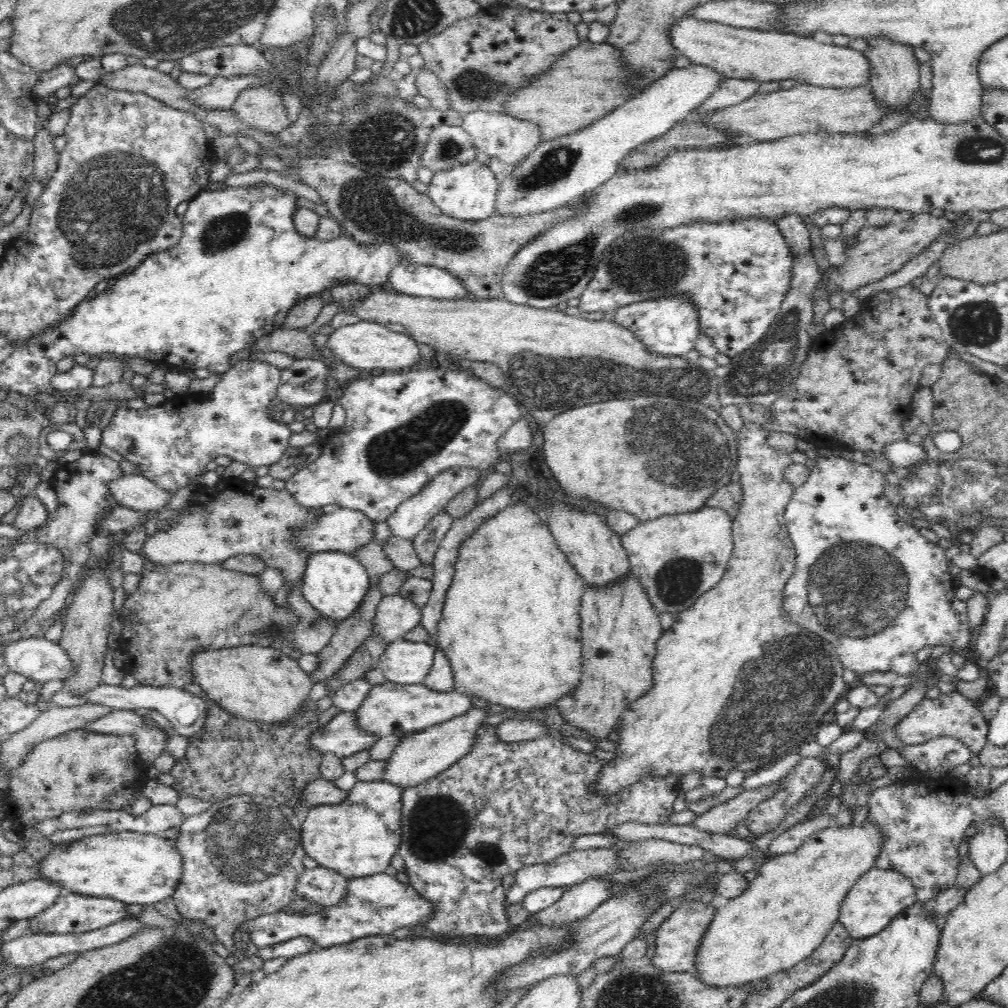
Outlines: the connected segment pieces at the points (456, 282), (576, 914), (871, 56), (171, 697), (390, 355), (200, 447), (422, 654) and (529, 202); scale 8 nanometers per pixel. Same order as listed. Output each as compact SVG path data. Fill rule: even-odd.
M400 263L390 272L393 292L408 296L458 300L471 298L458 277L430 264Z
M590 878L572 886L556 904L534 913L527 923L562 926L588 916L597 906L612 897L612 881Z
M881 36L880 38L868 38L867 44L869 44L869 48L864 51L864 55L870 64L868 86L872 89L872 96L876 104L879 104L879 108L885 112L880 120L867 130L867 134L874 137L882 135L884 132L890 132L890 130L896 130L914 118L915 114L910 113L908 108L920 88L921 63L914 57L913 46L910 44L894 42Z
M100 684L94 690L88 690L86 694L82 694L82 699L86 703L100 704L117 710L134 711L145 708L158 711L170 721L174 734L190 737L204 726L208 711L208 705L203 698L190 694L184 689L142 686L140 684L129 690L121 685Z
M358 321L335 328L328 336L325 345L338 356L337 362L360 370L384 368L386 371L400 372L422 361L418 342L412 337L388 330L387 325L377 322Z
M248 357L231 364L221 374L222 377L209 395L178 393L158 406L148 406L138 410L129 406L118 407L110 424L101 432L101 442L104 446L119 452L128 462L136 464L140 476L151 480L171 494L190 484L190 480L200 474L200 471L206 470L206 464L216 460L217 456L229 456L232 460L244 462L253 469L276 464L284 456L292 435L288 425L276 422L268 413L270 401L277 396L282 371L272 364ZM128 448L133 448L135 451L130 453Z
M396 639L380 656L379 671L395 684L421 684L434 662L437 646Z
M692 62L687 67L671 68L664 76L644 87L640 94L628 99L622 106L612 109L590 126L568 136L542 141L516 170L510 170L509 176L500 182L496 202L497 214L510 217L532 216L552 212L572 204L580 196L592 192L612 179L612 176L619 172L620 164L630 152L634 152L642 144L663 136L673 124L690 119L694 110L702 106L702 102L708 100L720 88L723 79L716 69Z

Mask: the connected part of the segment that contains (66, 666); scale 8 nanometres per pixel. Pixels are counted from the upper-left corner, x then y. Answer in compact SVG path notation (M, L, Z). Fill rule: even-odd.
M33 637L10 644L4 655L8 669L30 681L66 681L75 676L76 666L58 643Z

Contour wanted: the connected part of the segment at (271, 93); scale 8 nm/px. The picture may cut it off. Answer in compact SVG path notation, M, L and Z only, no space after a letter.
M264 82L244 89L234 101L232 110L248 126L274 135L291 124L280 91Z

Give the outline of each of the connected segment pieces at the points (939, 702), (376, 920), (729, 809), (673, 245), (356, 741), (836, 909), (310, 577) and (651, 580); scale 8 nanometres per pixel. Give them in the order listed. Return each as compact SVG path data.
M955 691L949 696L940 693L934 700L922 700L908 716L900 720L894 731L907 745L922 744L937 736L956 737L968 745L972 757L979 757L980 750L987 743L988 724L978 704Z
M384 872L349 879L346 896L337 905L324 908L320 913L298 916L280 911L274 914L256 917L243 922L237 931L243 932L243 937L258 948L271 944L285 943L297 936L308 936L315 942L317 948L323 949L339 944L346 944L366 936L392 935L398 928L412 929L416 924L425 923L434 907L430 900L423 898L412 885L402 883L394 876Z
M779 781L764 785L759 789L746 789L728 802L712 806L704 814L697 816L691 825L702 832L712 834L726 834L734 831L734 828L743 822L747 814L763 800L775 795L779 789Z
M737 219L717 224L700 222L658 230L636 228L636 232L616 238L609 248L598 262L594 278L579 297L578 308L582 313L578 316L589 312L616 312L620 307L641 300L686 295L696 305L699 333L704 332L712 338L719 352L729 357L746 352L766 336L792 284L790 247L777 222L766 219Z
M342 711L323 727L318 727L308 738L320 755L332 753L339 759L370 749L376 735L363 731L356 723L354 711Z
M834 821L804 840L796 852L770 856L758 870L758 876L749 882L744 894L720 901L716 914L699 942L695 958L695 972L705 986L732 988L768 978L776 972L790 970L811 955L821 944L832 925L839 920L844 898L852 885L875 867L883 847L883 834L877 824L838 826Z
M340 551L315 552L307 560L301 590L306 600L322 616L337 622L346 621L359 607L364 595L369 591L369 574L366 567L354 555Z
M704 505L692 512L662 515L654 520L639 522L632 530L621 536L621 543L631 562L631 572L648 593L650 603L658 614L670 612L675 617L684 609L690 608L697 598L719 583L727 569L729 558L732 556L732 529L733 520L728 515L728 511L724 511L722 507Z

